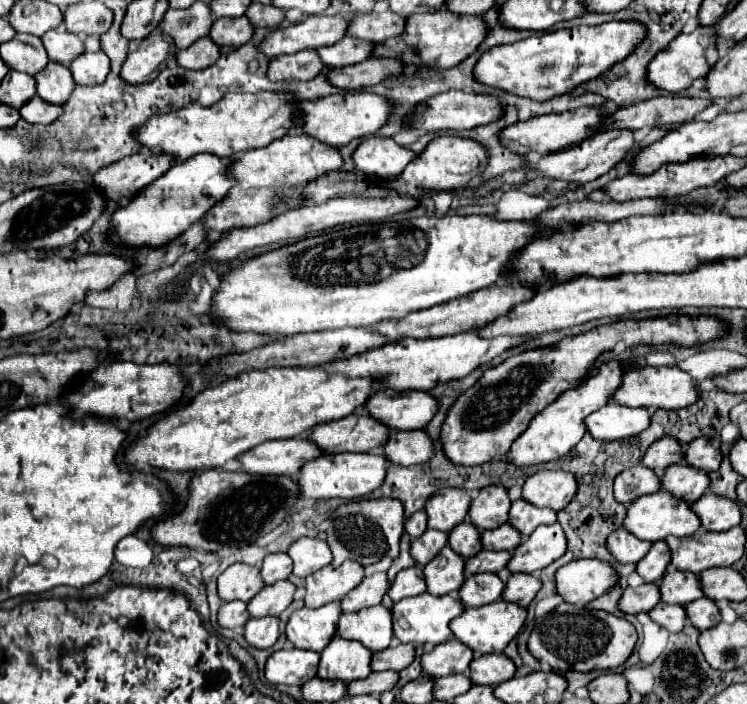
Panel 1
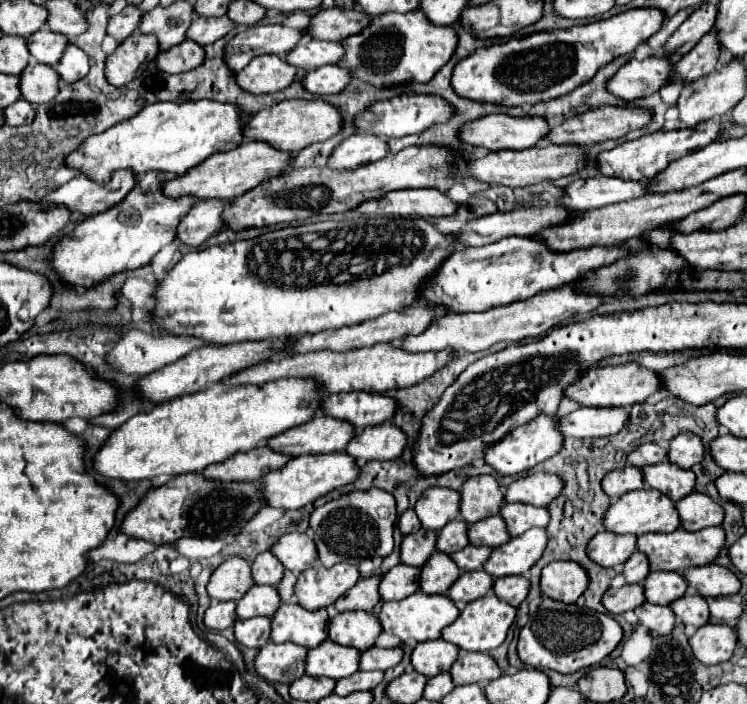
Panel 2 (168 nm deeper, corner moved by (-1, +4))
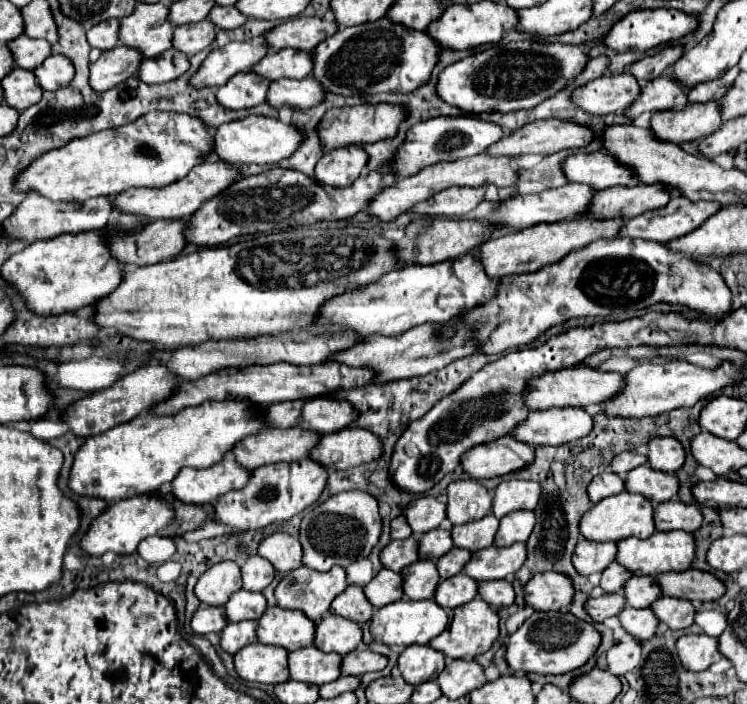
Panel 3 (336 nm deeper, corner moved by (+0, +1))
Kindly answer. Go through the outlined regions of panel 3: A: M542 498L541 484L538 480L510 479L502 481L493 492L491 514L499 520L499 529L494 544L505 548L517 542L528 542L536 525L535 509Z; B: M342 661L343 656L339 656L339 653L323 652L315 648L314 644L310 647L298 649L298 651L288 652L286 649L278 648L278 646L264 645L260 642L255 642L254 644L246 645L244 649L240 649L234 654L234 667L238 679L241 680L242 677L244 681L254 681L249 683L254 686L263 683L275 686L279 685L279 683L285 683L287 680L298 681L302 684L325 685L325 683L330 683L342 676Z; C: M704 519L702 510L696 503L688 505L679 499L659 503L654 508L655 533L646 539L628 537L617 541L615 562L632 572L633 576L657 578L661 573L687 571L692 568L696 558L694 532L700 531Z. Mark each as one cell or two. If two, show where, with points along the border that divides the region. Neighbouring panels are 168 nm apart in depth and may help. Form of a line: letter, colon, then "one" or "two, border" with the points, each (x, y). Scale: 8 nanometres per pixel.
A: two, border (534, 511), (518, 509), (508, 512), (498, 519)
B: two, border (289, 652), (286, 663), (291, 679)
C: two, border (656, 530), (681, 529), (690, 531), (693, 534)

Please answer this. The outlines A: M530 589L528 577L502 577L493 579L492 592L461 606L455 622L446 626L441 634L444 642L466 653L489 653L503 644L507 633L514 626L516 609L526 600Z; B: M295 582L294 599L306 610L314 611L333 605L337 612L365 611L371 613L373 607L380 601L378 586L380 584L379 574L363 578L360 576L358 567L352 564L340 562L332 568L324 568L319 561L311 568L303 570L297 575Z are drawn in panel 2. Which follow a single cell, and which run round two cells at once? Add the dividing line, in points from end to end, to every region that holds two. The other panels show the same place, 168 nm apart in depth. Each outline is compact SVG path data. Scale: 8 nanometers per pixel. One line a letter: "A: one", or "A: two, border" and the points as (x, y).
A: two, border (492, 590), (497, 597), (515, 609)
B: two, border (361, 579), (347, 591), (333, 603)

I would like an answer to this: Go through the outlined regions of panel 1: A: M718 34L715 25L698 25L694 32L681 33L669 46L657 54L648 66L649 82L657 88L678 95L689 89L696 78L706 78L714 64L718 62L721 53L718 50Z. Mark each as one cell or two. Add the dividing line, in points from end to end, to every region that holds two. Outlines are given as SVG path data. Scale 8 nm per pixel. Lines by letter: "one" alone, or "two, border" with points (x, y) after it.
A: one

